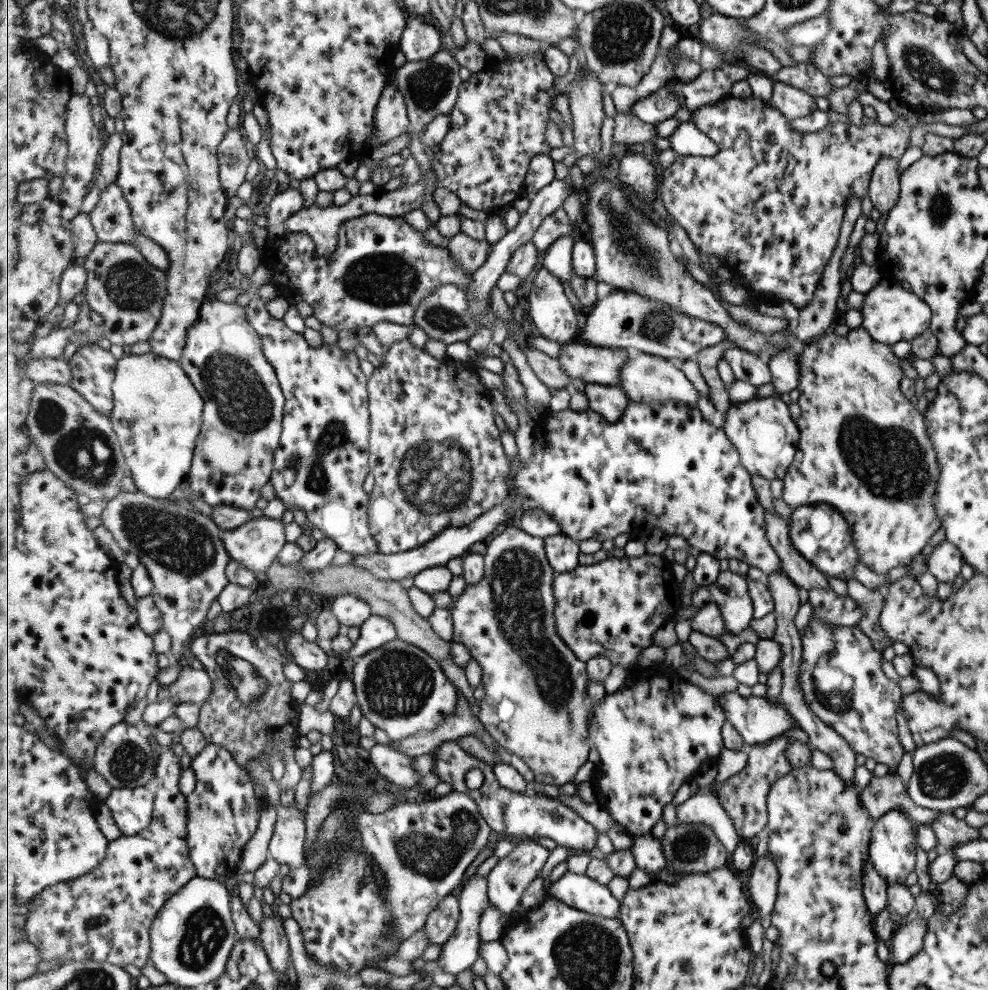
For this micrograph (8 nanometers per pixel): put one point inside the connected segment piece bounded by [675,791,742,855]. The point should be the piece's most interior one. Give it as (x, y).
(703, 807)

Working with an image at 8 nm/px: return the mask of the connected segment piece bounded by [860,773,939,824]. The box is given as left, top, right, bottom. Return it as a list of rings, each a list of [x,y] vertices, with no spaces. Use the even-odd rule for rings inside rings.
[[[886,774],[881,777],[872,775],[869,783],[860,792],[861,807],[870,820],[877,820],[887,812],[897,810],[905,812],[915,823],[929,824],[939,815],[937,810],[920,808],[907,797],[899,777]]]

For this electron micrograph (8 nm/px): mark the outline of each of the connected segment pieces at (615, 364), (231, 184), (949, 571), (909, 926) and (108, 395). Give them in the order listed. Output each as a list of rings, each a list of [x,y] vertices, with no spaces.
[[[579,342],[565,344],[558,356],[564,371],[585,384],[617,385],[626,363],[627,350],[596,347]]]
[[[230,128],[226,139],[219,148],[220,179],[223,190],[229,198],[237,196],[239,188],[247,180],[247,172],[251,166],[251,156],[243,134],[237,128]]]
[[[944,540],[933,547],[926,559],[925,570],[931,572],[937,583],[951,583],[953,578],[959,574],[961,563],[962,556],[959,549]]]
[[[915,917],[895,929],[888,943],[892,963],[905,963],[917,954],[921,949],[926,928],[927,919]]]
[[[97,344],[81,347],[69,360],[74,374],[70,385],[109,416],[114,411],[113,383],[118,361],[109,349]]]

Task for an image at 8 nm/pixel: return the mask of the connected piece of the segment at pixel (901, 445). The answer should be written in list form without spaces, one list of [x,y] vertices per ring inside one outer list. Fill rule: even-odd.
[[[860,327],[849,330],[845,336],[837,336],[832,331],[828,331],[821,335],[819,340],[815,339],[804,345],[798,354],[798,385],[796,386],[797,392],[800,394],[796,402],[800,408],[800,415],[795,422],[799,431],[799,438],[795,458],[782,478],[780,497],[792,509],[815,502],[823,502],[840,512],[848,524],[851,544],[856,550],[858,560],[875,574],[886,574],[890,568],[909,564],[911,559],[921,552],[931,535],[940,528],[940,520],[937,518],[936,506],[934,505],[934,494],[936,494],[939,478],[936,454],[933,450],[933,443],[926,435],[923,414],[913,407],[909,399],[901,394],[899,383],[904,377],[900,365],[901,359],[893,355],[891,345],[881,344],[881,342],[871,339],[869,334]]]

